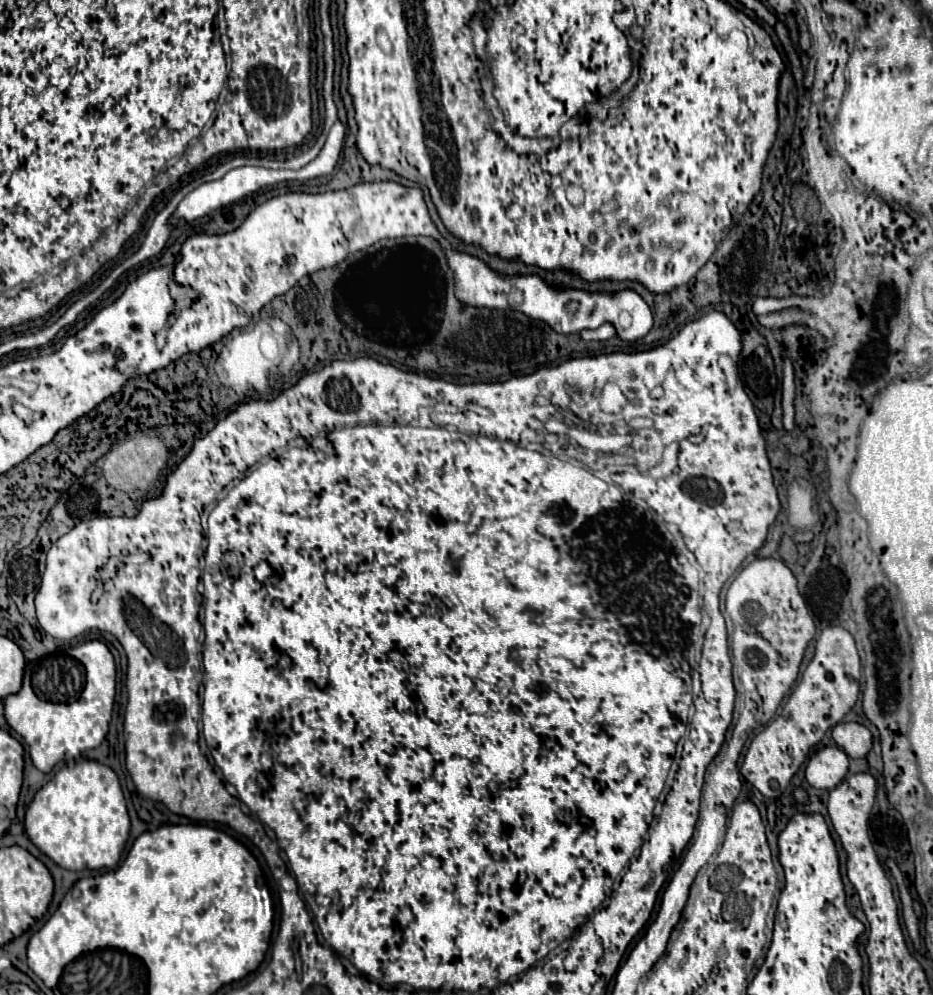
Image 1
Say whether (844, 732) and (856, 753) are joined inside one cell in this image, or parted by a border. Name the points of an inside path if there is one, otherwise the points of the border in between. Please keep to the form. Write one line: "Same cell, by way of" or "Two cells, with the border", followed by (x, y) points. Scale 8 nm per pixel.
Same cell, by way of (847, 743)

